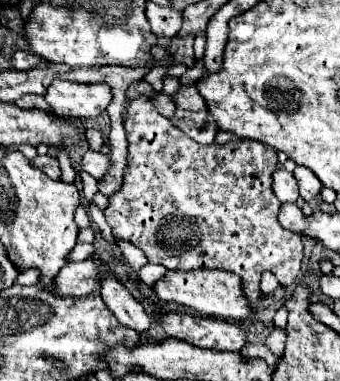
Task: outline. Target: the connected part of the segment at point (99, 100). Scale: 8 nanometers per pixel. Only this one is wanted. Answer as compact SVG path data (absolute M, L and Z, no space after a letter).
M54 81L48 89L44 99L48 101L50 109L60 117L74 117L74 119L92 119L106 111L112 91L106 83L72 83L72 81Z

